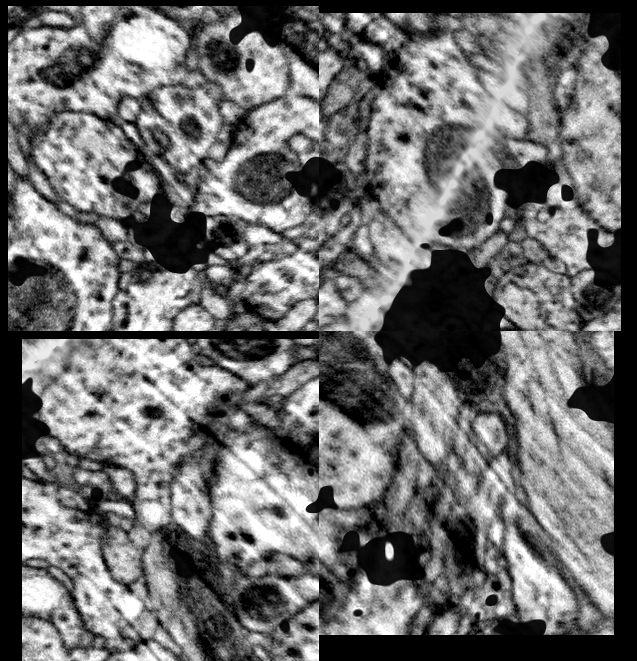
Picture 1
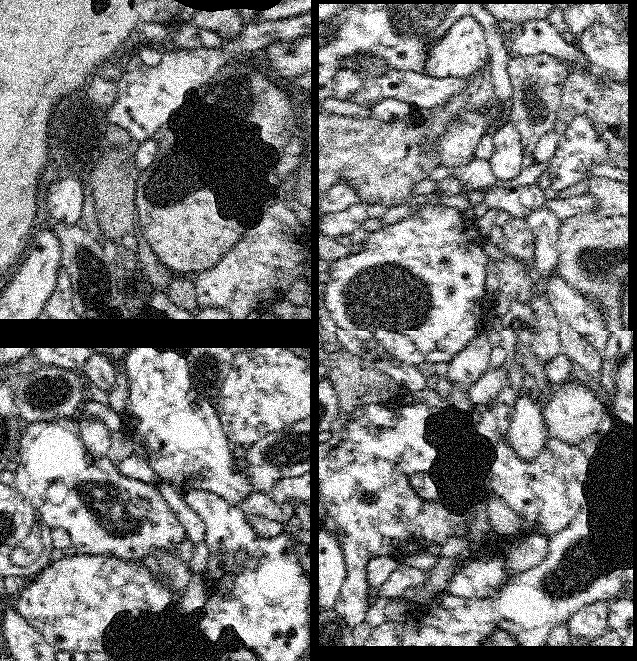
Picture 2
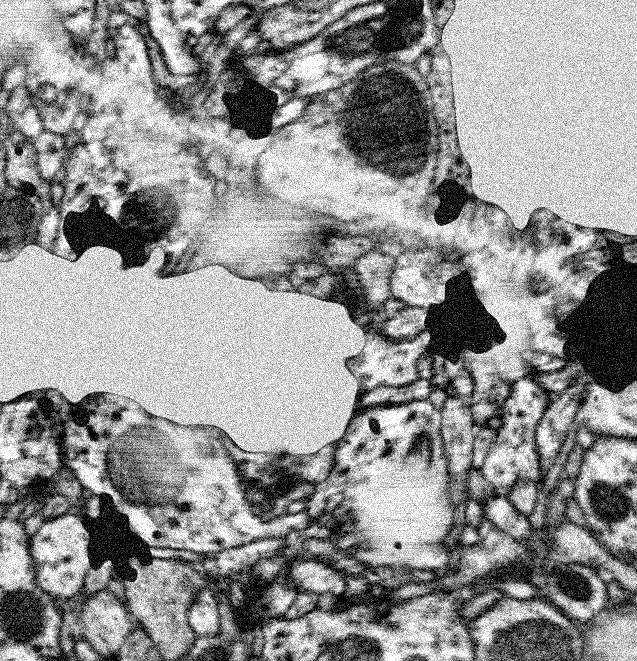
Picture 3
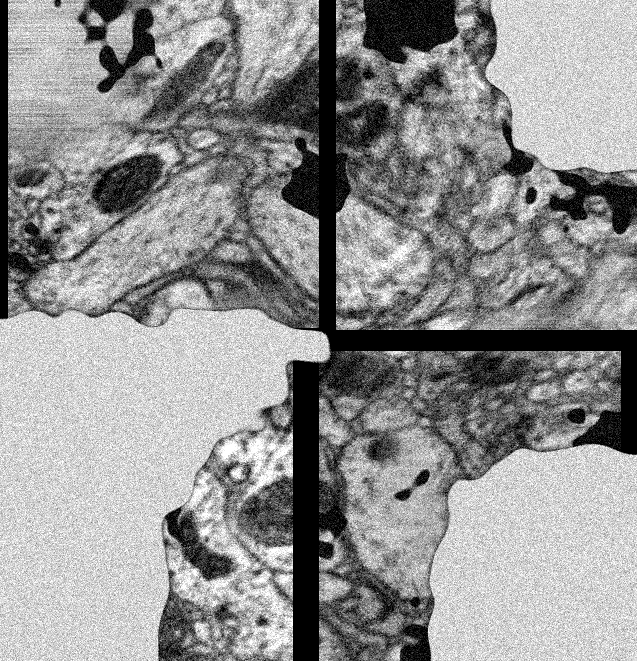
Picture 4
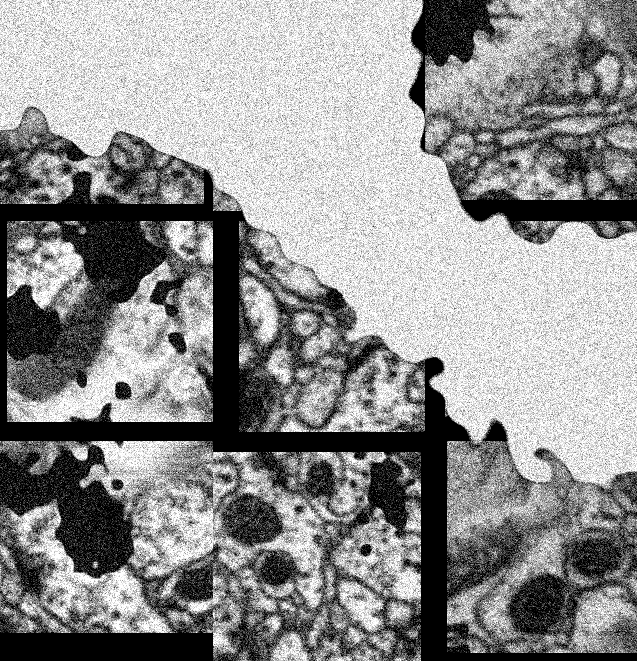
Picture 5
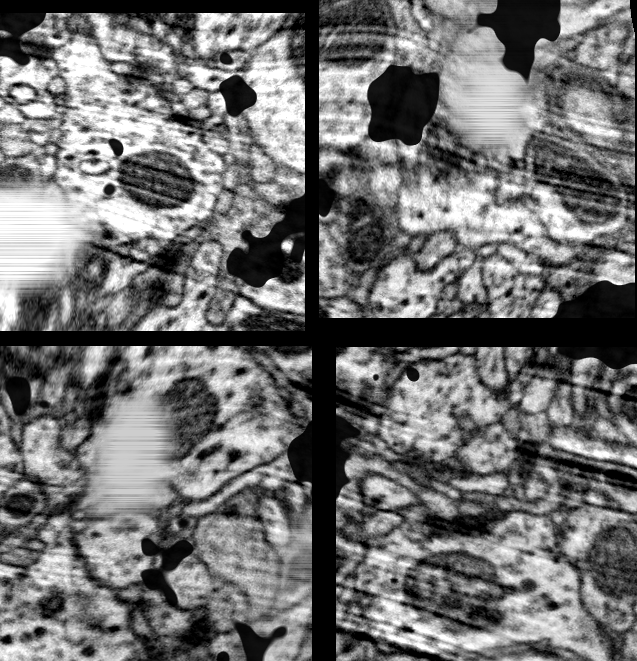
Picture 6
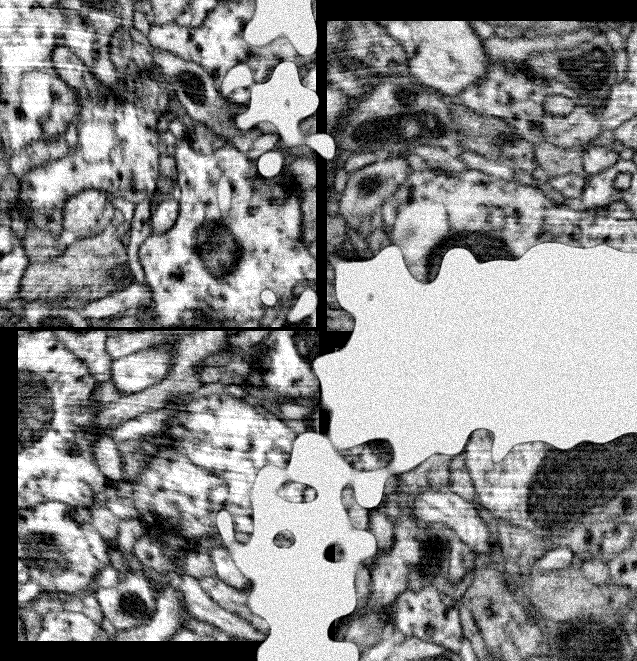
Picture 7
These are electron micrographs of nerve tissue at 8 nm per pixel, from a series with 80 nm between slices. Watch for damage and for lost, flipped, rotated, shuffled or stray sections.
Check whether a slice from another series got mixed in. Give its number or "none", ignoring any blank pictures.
4

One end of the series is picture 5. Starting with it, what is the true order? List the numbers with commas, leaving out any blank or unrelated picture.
5, 2, 1, 7, 6, 3

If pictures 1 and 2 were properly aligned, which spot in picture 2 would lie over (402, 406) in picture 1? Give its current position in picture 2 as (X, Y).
(140, 190)

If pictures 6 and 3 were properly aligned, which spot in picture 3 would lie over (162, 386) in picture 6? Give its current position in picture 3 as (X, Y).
(133, 423)

